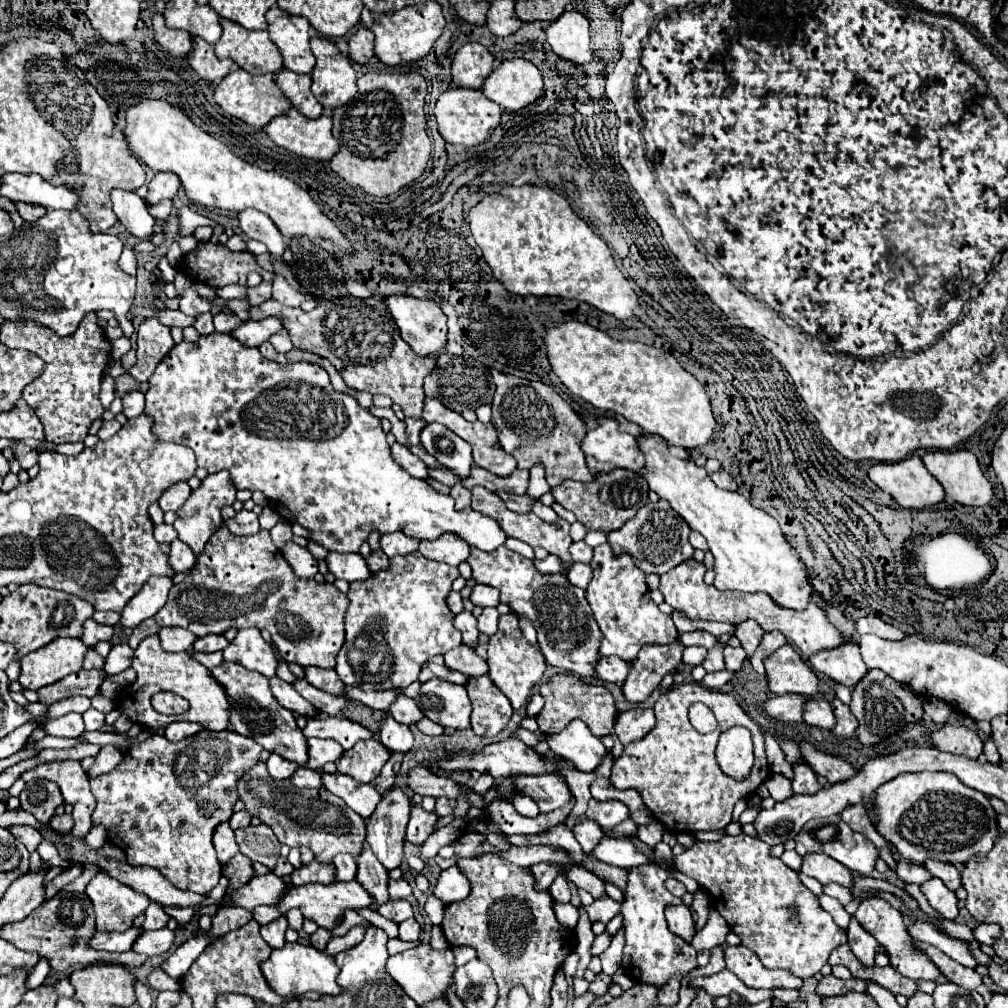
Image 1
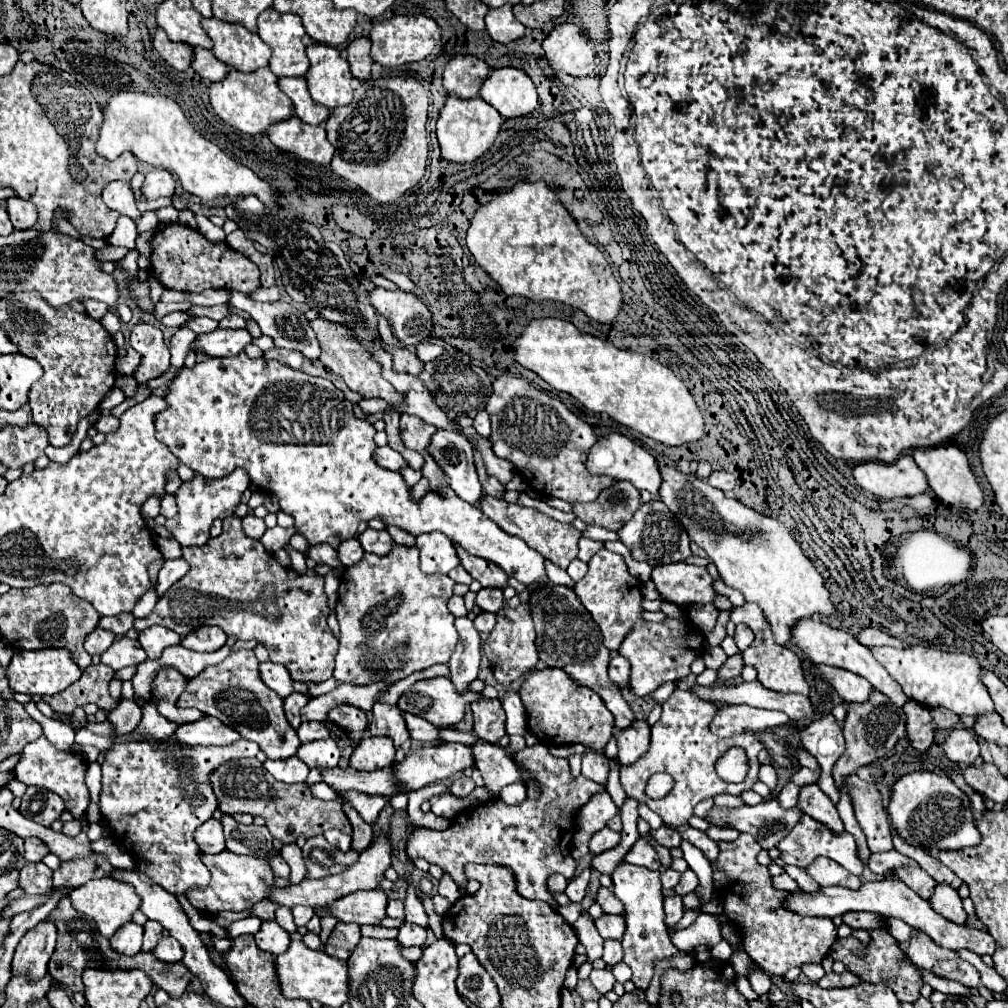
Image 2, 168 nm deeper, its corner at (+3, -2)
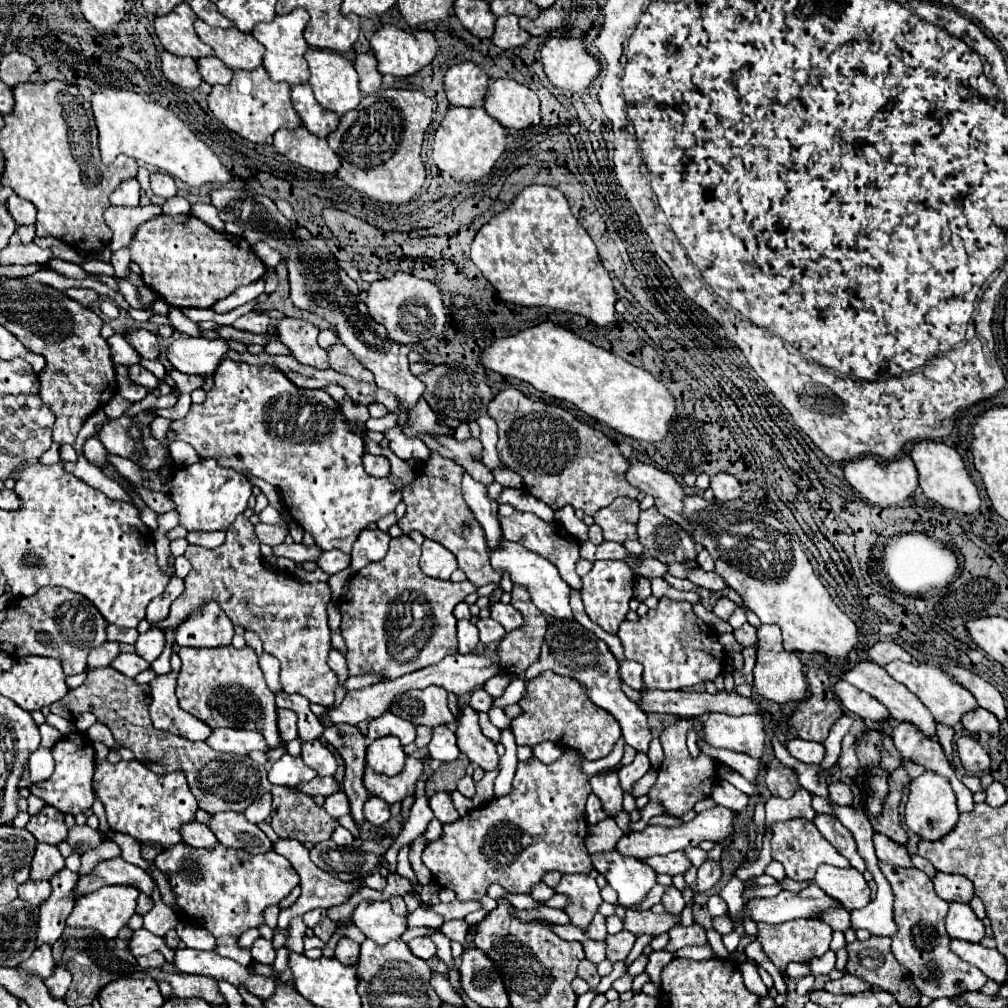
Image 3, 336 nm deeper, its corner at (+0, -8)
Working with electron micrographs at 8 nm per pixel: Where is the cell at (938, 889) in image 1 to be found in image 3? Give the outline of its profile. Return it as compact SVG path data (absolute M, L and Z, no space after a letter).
M950 903L950 911L946 915L946 931L952 939L962 939L968 943L980 943L986 935L984 923L968 905L962 903Z

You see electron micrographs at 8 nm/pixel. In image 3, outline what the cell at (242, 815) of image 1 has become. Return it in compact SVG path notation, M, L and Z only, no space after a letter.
M264 793L260 799L256 799L246 811L244 811L244 815L246 815L246 819L250 821L250 823L260 823L260 821L264 821L268 815L272 813L272 799L270 799L270 793Z

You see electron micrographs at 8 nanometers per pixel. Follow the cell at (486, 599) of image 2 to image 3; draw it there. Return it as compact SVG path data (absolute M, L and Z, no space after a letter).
M496 603L492 605L492 617L506 629L506 633L522 627L522 613L518 609L514 609L512 605L504 605L504 603Z

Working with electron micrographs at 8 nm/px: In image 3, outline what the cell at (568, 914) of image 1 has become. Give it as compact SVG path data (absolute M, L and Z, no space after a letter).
M566 749L558 761L544 765L538 759L518 761L514 775L514 793L494 797L488 805L480 809L472 809L472 813L460 817L454 823L442 825L442 837L430 841L422 853L424 865L430 869L434 881L440 887L452 889L460 901L482 899L486 895L488 885L498 883L512 893L530 893L532 885L536 885L544 873L560 871L560 873L590 873L592 863L590 855L584 847L584 837L588 833L584 819L586 797L592 791L590 777L582 773L582 753L574 749Z

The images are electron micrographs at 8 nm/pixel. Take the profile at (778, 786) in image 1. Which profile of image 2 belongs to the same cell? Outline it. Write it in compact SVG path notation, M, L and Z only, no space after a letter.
M761 765L759 769L759 781L763 781L771 793L775 793L775 787L777 787L777 773L773 769L773 765Z

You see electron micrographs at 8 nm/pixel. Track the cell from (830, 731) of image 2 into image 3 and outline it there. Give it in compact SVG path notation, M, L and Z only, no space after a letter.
M790 739L786 743L786 749L794 759L802 763L822 763L824 753L826 753L824 745L814 743L814 741L802 741L802 739Z

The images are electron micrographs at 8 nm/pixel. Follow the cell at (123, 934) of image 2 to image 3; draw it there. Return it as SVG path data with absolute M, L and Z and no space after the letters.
M138 929L134 931L134 937L132 937L132 943L130 943L130 951L134 957L138 955L148 955L152 951L158 951L166 957L168 963L174 963L174 949L166 945L164 937L158 937L158 935L152 935L150 931L146 929Z

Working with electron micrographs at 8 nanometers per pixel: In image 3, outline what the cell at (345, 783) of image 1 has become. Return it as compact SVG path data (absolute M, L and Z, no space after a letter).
M370 797L364 803L364 817L372 825L384 825L390 819L390 805L382 803L382 799L378 799L378 797Z

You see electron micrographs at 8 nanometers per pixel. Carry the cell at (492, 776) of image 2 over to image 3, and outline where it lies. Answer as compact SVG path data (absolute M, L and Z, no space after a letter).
M464 705L460 717L456 719L456 737L460 751L476 765L480 765L484 771L494 771L498 765L498 753L496 743L486 739L478 727L478 713Z

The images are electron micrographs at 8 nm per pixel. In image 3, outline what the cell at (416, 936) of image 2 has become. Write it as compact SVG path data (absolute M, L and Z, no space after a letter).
M416 937L416 939L412 939L412 941L408 943L408 947L410 947L410 951L412 951L416 957L420 957L420 959L424 959L424 961L428 961L428 959L432 959L432 957L436 955L436 945L432 943L430 937Z

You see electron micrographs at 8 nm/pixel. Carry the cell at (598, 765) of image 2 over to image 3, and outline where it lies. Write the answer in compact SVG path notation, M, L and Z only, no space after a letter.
M610 773L606 777L594 775L594 777L590 777L590 785L592 785L592 791L598 795L598 799L602 801L602 807L608 813L608 817L616 817L616 813L624 809L622 807L624 791L618 783L616 773Z

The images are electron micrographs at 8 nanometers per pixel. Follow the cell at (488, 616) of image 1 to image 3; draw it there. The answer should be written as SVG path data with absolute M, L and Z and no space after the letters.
M478 619L476 627L478 627L478 631L480 631L480 641L482 641L482 643L500 641L500 639L506 635L504 627L500 627L500 623L496 623L494 619Z

